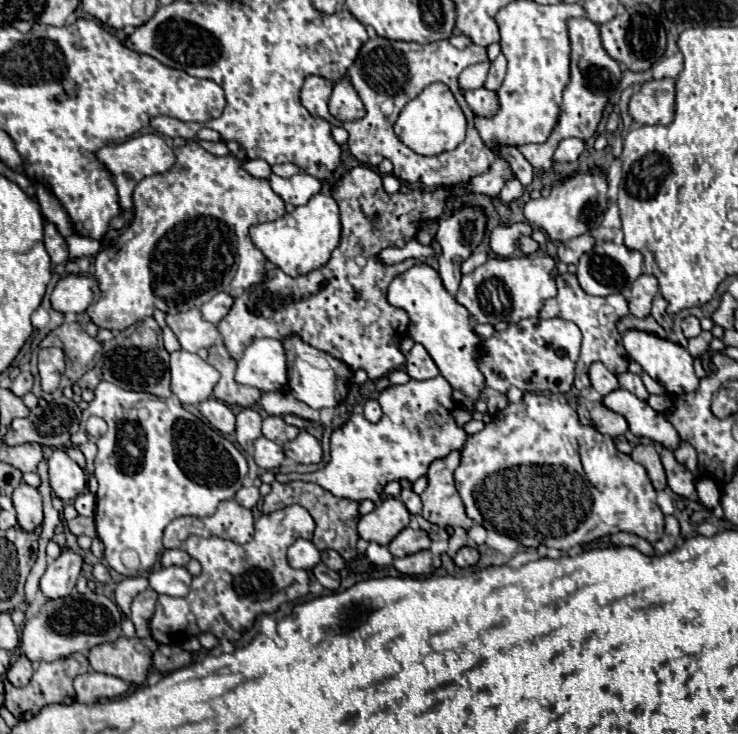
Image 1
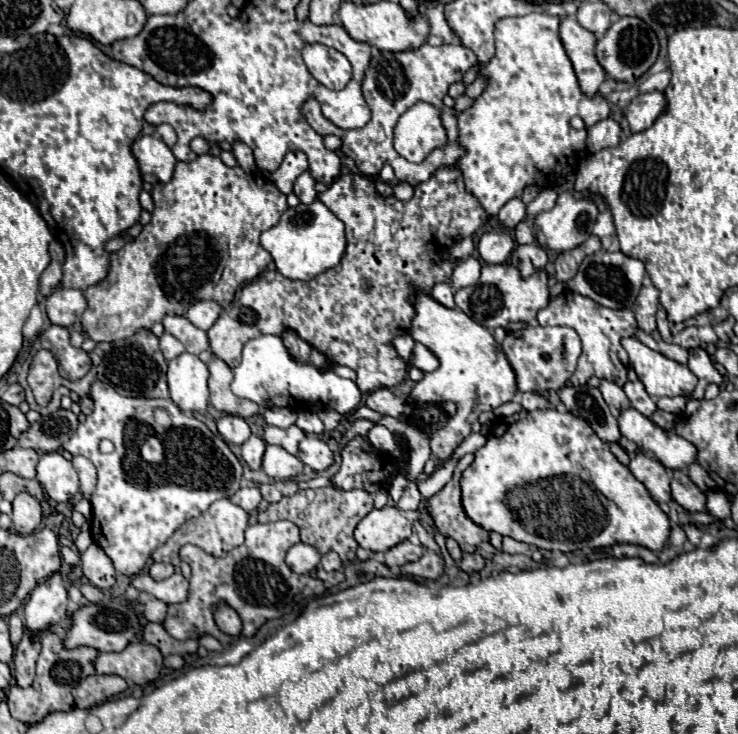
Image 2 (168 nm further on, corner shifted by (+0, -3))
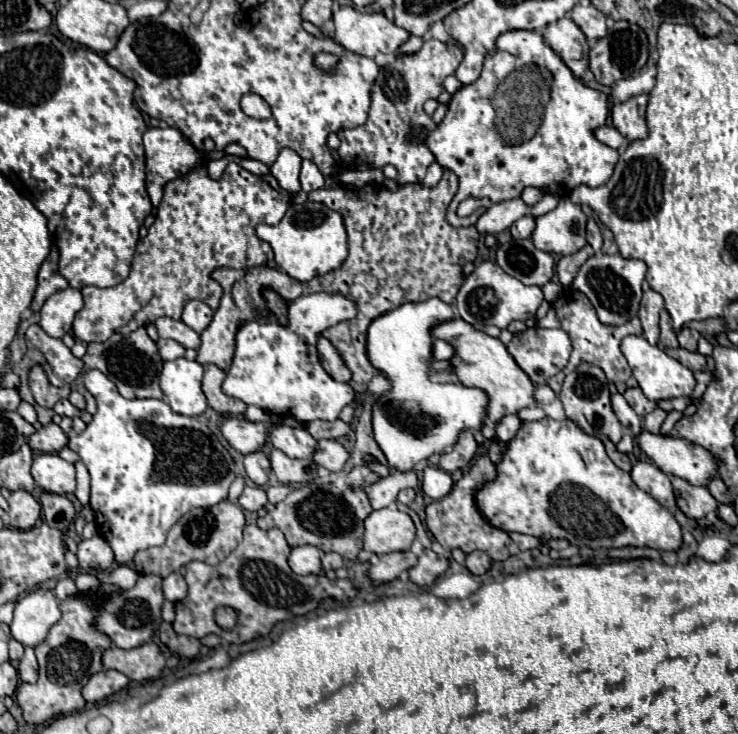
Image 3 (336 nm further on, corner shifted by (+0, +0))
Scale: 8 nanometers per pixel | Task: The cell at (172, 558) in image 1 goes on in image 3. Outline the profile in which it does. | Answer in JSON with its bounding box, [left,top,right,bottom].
[92,575,164,649]

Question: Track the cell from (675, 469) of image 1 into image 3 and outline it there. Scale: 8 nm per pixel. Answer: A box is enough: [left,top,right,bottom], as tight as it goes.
[670,477,718,519]

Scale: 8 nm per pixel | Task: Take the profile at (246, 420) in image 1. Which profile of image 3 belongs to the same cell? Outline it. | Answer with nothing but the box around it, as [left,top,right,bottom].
[244,449,270,485]

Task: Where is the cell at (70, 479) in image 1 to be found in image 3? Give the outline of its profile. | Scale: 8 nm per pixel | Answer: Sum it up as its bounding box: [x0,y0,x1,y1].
[32,453,76,495]

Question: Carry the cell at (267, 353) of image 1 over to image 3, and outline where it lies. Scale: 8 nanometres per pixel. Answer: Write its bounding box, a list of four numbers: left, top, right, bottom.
[222,293,356,423]

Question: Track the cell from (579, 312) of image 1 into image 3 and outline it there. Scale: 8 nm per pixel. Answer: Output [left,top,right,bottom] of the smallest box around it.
[538,291,642,393]

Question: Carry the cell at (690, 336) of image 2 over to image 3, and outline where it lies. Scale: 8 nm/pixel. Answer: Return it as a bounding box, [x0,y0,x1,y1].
[678,329,700,351]

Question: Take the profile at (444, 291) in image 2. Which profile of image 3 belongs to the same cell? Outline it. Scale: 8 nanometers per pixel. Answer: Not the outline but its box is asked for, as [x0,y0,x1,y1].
[368,297,486,471]

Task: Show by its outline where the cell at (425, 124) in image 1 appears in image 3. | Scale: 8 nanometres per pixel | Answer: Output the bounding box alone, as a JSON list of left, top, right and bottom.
[424,31,618,227]

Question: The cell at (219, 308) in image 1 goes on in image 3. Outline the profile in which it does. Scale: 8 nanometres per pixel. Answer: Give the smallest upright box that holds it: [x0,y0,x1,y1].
[182,301,214,333]

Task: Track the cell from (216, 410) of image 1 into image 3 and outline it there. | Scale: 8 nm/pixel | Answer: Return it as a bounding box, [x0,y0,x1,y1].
[220,417,272,453]

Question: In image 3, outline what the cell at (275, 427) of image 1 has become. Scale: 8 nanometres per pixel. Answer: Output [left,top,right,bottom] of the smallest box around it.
[268,423,316,457]

